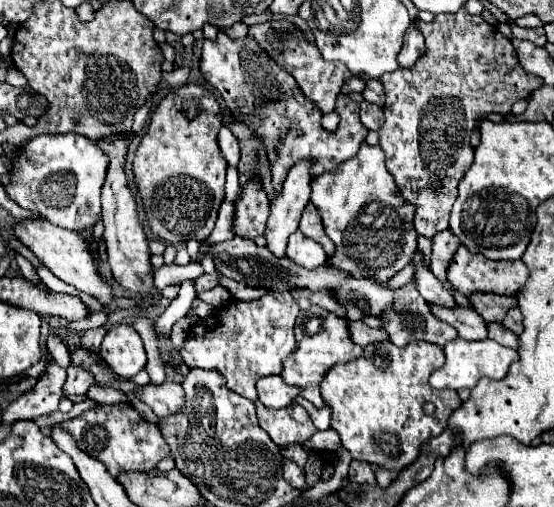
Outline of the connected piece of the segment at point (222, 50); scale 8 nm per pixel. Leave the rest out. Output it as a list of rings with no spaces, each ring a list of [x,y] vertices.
[[[219,31],[215,41],[205,39],[199,69],[205,79],[221,93],[231,115],[239,121],[245,121],[247,127],[253,127],[253,133],[263,139],[271,161],[273,189],[277,193],[281,191],[285,173],[297,161],[313,157],[313,177],[321,175],[323,171],[333,171],[345,159],[355,157],[367,137],[367,129],[361,125],[357,113],[359,103],[343,93],[335,107],[335,111],[341,115],[339,129],[335,133],[325,131],[321,127],[319,109],[307,97],[303,97],[297,81],[285,69],[281,69],[249,35],[243,39],[231,39],[225,35],[225,31]]]

